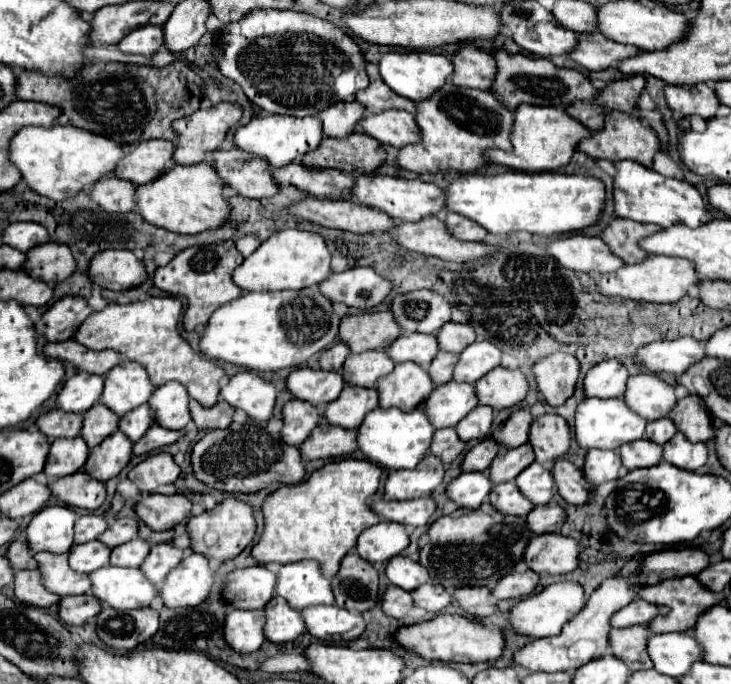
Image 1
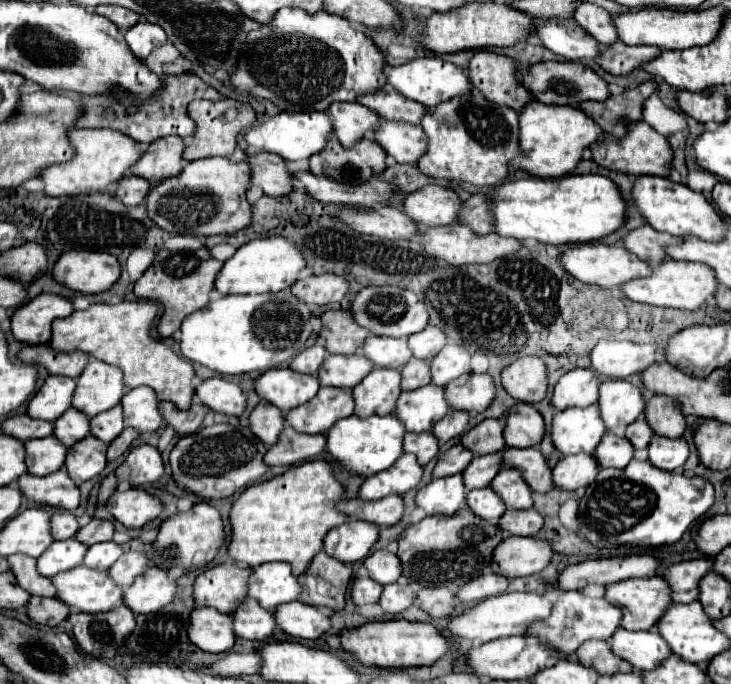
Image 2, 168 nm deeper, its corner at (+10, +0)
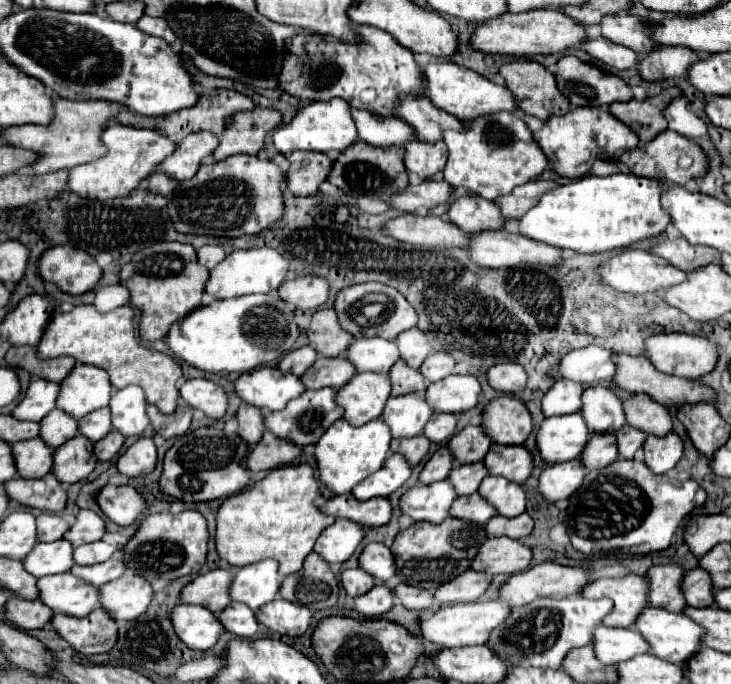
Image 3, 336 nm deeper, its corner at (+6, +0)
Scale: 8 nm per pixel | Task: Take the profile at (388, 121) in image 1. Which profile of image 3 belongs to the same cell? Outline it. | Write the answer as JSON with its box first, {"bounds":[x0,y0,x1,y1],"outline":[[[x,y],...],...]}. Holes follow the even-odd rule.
{"bounds":[405,139,447,179],"outline":[[[415,139],[405,145],[405,167],[409,173],[419,175],[419,179],[433,179],[437,173],[443,171],[445,163],[447,147],[443,141],[431,145]]]}

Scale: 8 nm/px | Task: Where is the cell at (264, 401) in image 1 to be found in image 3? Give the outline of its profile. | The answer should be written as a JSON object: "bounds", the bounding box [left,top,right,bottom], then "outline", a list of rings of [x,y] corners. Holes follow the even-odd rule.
{"bounds":[179,379,227,421],"outline":[[[187,379],[179,389],[181,399],[193,407],[205,413],[205,417],[217,421],[227,411],[227,395],[225,391],[207,379]]]}

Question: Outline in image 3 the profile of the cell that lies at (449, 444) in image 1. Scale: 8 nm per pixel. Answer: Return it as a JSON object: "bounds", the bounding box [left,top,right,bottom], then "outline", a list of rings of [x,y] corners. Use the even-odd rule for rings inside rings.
{"bounds":[391,435,431,465],"outline":[[[417,435],[411,439],[391,439],[391,451],[401,453],[409,465],[417,465],[429,451],[431,441],[425,435]]]}

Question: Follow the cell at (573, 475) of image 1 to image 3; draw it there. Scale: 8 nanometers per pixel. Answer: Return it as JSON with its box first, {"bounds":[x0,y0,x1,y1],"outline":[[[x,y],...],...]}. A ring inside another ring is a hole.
{"bounds":[483,445,533,483],"outline":[[[491,445],[483,459],[489,475],[501,475],[513,483],[525,483],[533,471],[533,457],[525,447]]]}

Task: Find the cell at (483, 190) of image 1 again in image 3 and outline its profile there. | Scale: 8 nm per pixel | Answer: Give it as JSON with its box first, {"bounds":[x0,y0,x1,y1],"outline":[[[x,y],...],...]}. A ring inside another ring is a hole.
{"bounds":[519,173,671,253],"outline":[[[633,173],[607,177],[587,175],[545,193],[541,201],[519,219],[519,233],[559,249],[573,249],[577,253],[623,249],[637,241],[665,233],[671,217],[661,207],[661,195],[663,183],[637,177]]]}

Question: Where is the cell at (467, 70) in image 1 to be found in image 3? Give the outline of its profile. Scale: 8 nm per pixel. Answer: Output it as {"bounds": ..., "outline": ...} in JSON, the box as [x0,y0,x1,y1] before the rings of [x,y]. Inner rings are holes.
{"bounds":[499,61,573,121],"outline":[[[537,61],[507,63],[499,73],[503,75],[507,89],[517,97],[519,109],[523,113],[547,121],[551,115],[565,115],[573,109],[569,99],[565,99],[557,89],[553,73],[549,73]]]}

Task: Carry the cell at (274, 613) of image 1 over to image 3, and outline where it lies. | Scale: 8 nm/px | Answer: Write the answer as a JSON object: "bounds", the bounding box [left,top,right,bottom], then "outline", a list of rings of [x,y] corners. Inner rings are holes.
{"bounds":[217,603,257,637],"outline":[[[229,603],[223,611],[217,613],[217,619],[221,621],[221,625],[239,637],[253,637],[257,633],[257,617],[253,611],[249,611],[249,607],[245,607],[245,603]]]}

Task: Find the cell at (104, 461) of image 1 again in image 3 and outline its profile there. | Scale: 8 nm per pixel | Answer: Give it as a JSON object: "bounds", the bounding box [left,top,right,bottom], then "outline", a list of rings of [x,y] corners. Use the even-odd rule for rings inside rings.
{"bounds":[51,435,97,483],"outline":[[[75,435],[61,447],[53,449],[53,469],[51,473],[61,483],[77,483],[87,477],[97,459],[93,455],[93,443],[83,435]]]}

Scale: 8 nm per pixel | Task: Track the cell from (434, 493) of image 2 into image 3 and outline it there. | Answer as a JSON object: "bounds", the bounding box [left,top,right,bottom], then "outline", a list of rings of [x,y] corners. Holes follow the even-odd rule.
{"bounds":[399,481,457,523],"outline":[[[437,481],[433,485],[415,485],[399,499],[399,509],[413,521],[441,523],[449,513],[449,507],[457,493],[449,481]]]}

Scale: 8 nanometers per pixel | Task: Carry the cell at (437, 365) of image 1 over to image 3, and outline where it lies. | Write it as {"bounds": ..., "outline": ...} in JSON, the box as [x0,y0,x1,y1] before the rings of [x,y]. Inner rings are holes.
{"bounds":[389,359,427,397],"outline":[[[399,359],[391,371],[389,371],[393,389],[391,389],[391,397],[399,397],[399,395],[409,395],[409,393],[417,393],[421,395],[427,387],[423,375],[417,369],[411,369],[403,359]]]}

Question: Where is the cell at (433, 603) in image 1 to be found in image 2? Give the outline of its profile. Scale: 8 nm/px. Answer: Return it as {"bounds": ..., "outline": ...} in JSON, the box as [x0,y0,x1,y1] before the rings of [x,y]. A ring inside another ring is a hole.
{"bounds":[381,583,417,613],"outline":[[[393,583],[393,585],[385,585],[383,587],[383,595],[381,595],[381,607],[387,613],[401,613],[405,609],[409,609],[417,599],[417,593],[403,583]]]}

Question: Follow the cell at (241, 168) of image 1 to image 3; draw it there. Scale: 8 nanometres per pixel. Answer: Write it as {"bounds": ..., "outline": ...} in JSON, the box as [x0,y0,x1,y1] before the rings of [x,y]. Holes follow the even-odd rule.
{"bounds":[287,151,333,197],"outline":[[[295,151],[289,159],[291,167],[287,171],[287,189],[301,197],[315,195],[333,169],[333,159],[317,151]]]}

